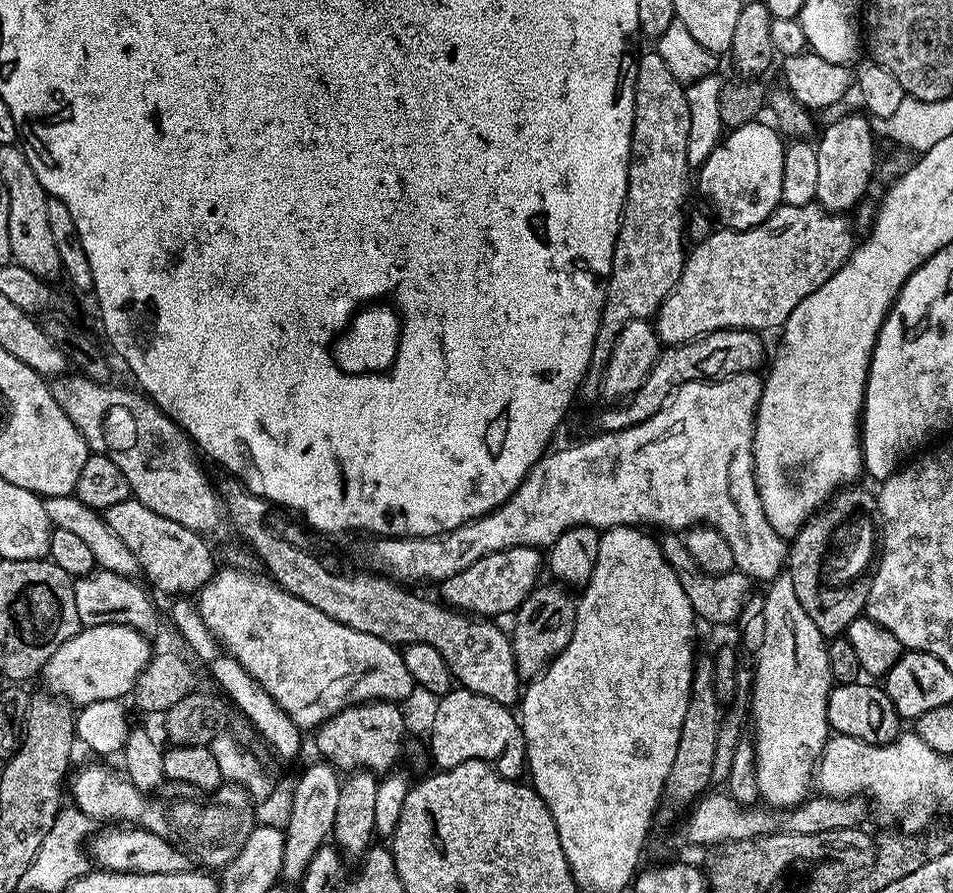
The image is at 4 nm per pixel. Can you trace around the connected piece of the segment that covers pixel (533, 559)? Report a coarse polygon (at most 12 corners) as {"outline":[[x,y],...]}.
{"outline":[[539,547],[489,552],[439,599],[476,618],[515,613],[541,579]]}

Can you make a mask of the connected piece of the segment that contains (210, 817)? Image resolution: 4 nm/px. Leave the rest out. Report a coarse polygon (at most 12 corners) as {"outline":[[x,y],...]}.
{"outline":[[92,764],[70,780],[96,822],[171,840],[220,870],[254,827],[236,782],[196,796],[145,795]]}

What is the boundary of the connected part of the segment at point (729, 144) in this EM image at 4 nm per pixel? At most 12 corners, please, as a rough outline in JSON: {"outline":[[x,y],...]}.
{"outline":[[771,123],[731,129],[699,165],[725,228],[782,203],[786,144]]}

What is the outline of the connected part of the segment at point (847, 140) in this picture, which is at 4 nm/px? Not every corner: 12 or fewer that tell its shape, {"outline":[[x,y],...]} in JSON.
{"outline":[[851,114],[815,145],[815,203],[848,214],[878,172],[869,117]]}

